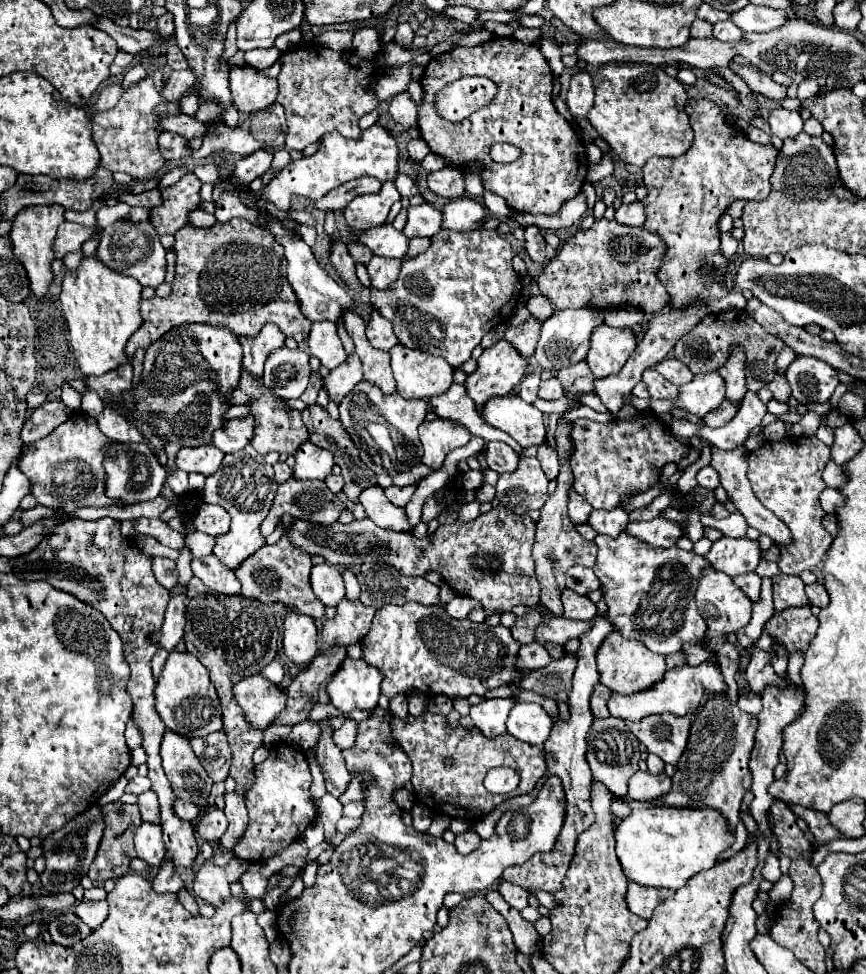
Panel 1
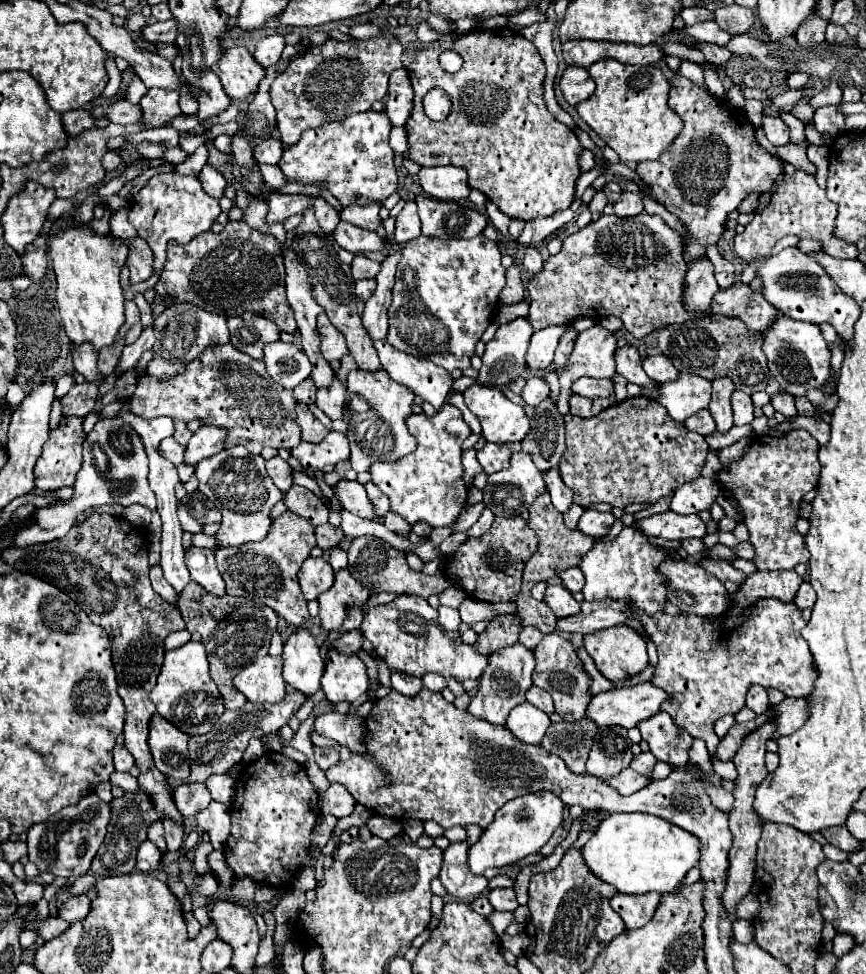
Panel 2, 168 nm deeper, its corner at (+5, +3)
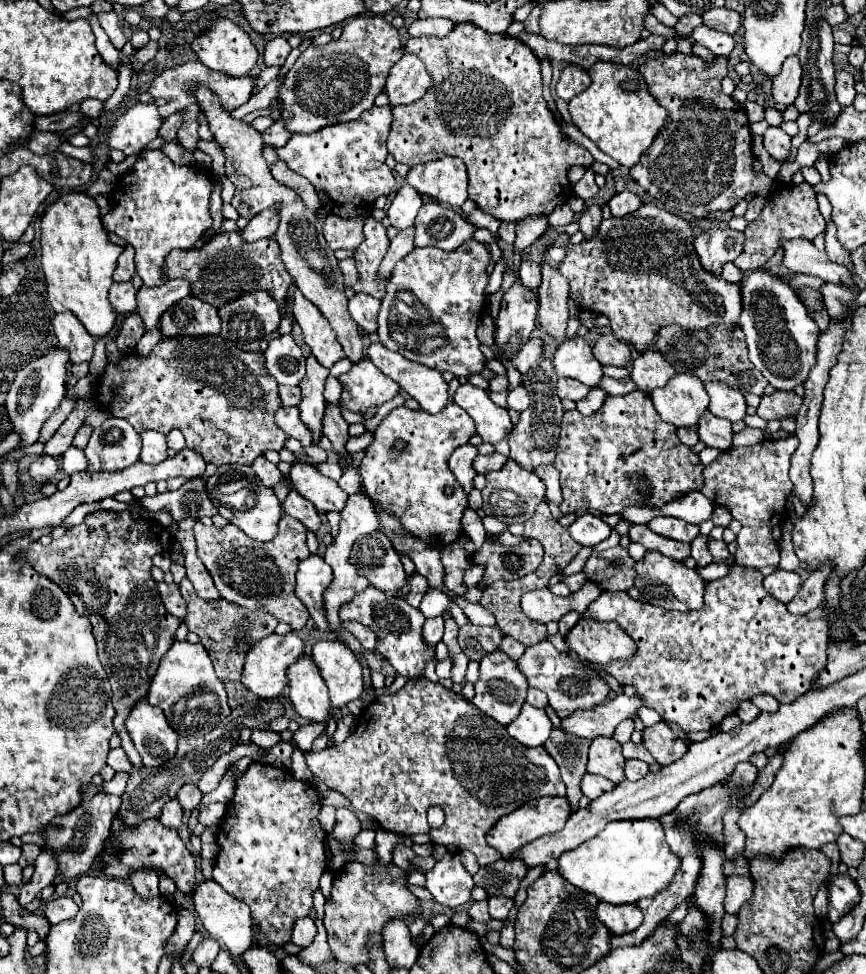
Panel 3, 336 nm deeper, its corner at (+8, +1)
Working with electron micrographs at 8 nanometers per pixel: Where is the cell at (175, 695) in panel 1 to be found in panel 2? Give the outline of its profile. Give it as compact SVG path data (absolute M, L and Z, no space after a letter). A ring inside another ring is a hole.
M189 640L181 648L165 652L165 660L163 660L157 684L151 690L149 698L153 700L153 704L157 706L157 712L165 720L169 720L173 726L177 726L189 736L209 732L211 726L219 720L219 716L225 710L221 694L209 676L209 662L207 662L205 646L193 640Z

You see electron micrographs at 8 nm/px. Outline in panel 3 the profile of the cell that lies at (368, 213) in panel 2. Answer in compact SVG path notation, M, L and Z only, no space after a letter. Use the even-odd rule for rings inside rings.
M368 218L366 224L364 224L364 242L360 244L360 248L352 256L356 260L356 268L358 268L358 274L360 274L358 284L354 286L356 292L366 292L366 294L370 294L370 296L374 296L378 300L384 298L384 294L386 294L386 282L390 278L386 278L386 280L380 278L380 262L382 262L382 258L384 258L384 254L388 250L388 244L390 244L390 240L386 236L384 224L378 222L378 220L374 220L374 218Z

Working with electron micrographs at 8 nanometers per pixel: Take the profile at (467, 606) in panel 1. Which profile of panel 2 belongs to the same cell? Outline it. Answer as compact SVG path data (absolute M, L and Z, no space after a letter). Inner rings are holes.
M439 606L439 624L445 630L453 630L457 632L461 626L461 618L459 618L459 610L457 608L449 608L449 606Z

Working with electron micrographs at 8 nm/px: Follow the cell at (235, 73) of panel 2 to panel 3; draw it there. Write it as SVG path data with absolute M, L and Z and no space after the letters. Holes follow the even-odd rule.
M216 18L200 36L196 36L192 40L192 50L198 54L198 58L204 66L208 66L210 70L228 72L230 76L250 74L258 60L258 52L250 40L250 36L228 18Z

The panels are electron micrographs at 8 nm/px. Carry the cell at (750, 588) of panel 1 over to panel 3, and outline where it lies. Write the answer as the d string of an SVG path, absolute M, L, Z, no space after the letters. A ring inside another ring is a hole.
M698 534L692 542L690 542L690 546L692 546L692 558L696 560L696 564L698 564L698 568L702 568L702 566L708 566L710 562L712 562L712 554L708 552L708 536L702 536L702 534Z

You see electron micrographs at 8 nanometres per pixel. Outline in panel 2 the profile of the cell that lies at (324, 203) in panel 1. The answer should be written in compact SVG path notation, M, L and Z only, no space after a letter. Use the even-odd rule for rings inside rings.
M271 194L267 222L283 222L293 214L303 214L313 208L313 202L315 196L307 194Z

